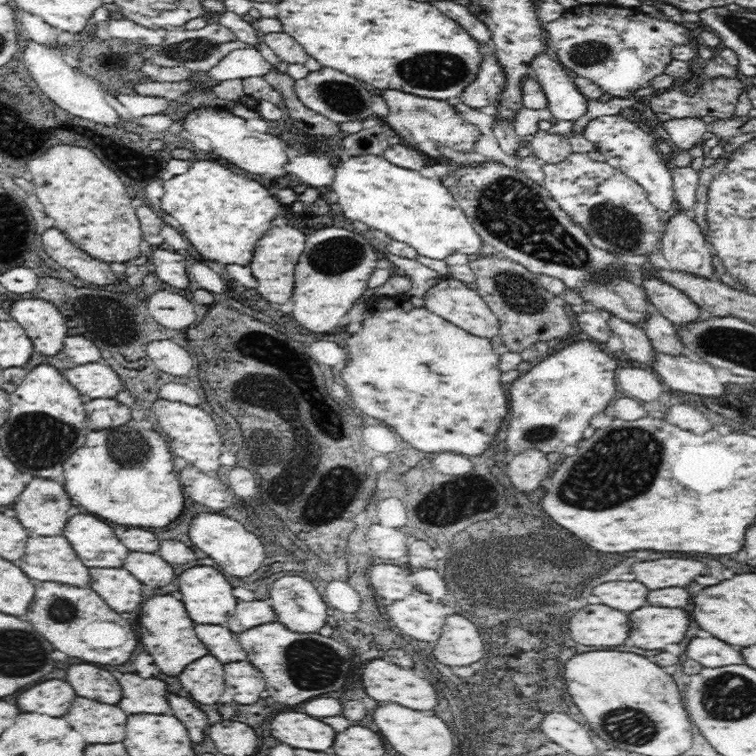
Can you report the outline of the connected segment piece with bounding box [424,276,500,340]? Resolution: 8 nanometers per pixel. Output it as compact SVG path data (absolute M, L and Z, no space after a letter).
M446 276L446 278L440 280L436 286L432 286L432 288L426 292L426 296L424 296L424 308L426 308L428 312L434 312L436 316L440 316L440 318L446 320L446 322L460 326L462 330L466 330L466 332L470 332L470 334L474 334L474 336L492 340L494 336L500 334L498 318L496 318L494 312L488 308L486 300L482 300L482 296L480 296L476 290L470 290L468 286L464 286L464 282L458 280L458 278Z

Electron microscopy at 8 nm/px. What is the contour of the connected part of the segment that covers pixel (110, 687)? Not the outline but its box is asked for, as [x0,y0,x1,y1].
[66,664,122,704]

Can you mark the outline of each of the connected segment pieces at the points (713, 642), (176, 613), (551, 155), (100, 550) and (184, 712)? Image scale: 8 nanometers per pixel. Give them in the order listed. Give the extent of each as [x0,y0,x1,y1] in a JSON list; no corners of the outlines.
[[688,638,744,668],[140,596,206,676],[528,132,572,164],[62,514,132,568],[168,692,210,744]]

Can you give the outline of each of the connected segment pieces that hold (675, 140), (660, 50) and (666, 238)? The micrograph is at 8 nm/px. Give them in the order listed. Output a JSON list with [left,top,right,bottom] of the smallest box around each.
[[664,118,706,150],[544,4,692,102],[660,210,716,278]]

